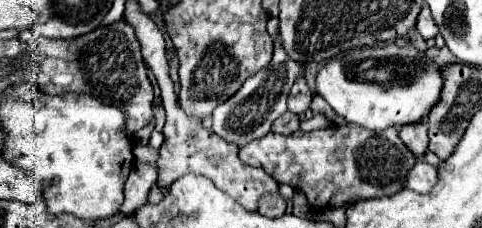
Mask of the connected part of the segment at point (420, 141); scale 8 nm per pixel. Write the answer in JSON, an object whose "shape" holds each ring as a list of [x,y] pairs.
{"shape":[[[423,118],[415,124],[401,126],[399,136],[407,144],[407,148],[411,148],[411,152],[415,152],[415,156],[423,156],[427,150],[427,120]]]}

